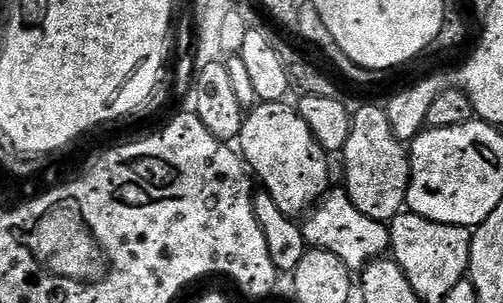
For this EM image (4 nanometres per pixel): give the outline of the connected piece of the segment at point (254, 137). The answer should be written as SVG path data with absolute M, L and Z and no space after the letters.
M265 101L251 109L240 131L239 144L253 175L258 176L267 195L274 198L275 205L287 216L298 216L327 193L329 157L309 130L307 119L298 116L288 102Z

